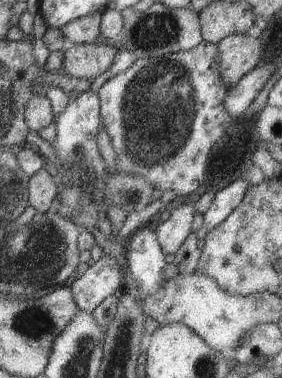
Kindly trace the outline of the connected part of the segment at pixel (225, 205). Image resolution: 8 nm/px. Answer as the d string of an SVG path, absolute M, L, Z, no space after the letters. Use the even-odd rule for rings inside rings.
M244 174L230 186L215 193L210 208L203 214L203 222L208 229L224 222L224 218L228 218L228 215L242 202L248 186L250 186L247 177L247 174Z

